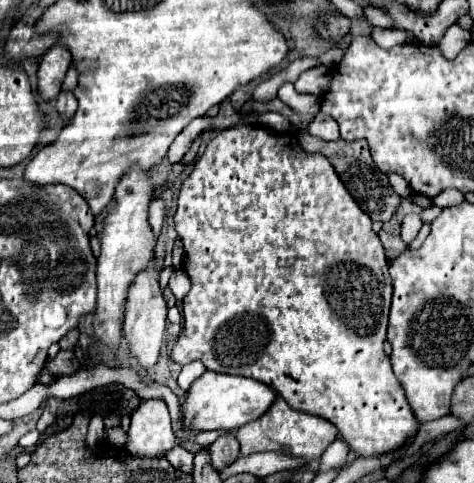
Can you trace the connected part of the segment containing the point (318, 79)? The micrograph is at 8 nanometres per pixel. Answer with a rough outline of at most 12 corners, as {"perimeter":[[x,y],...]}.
{"perimeter":[[329,68],[303,72],[295,90],[321,96],[329,90]]}

